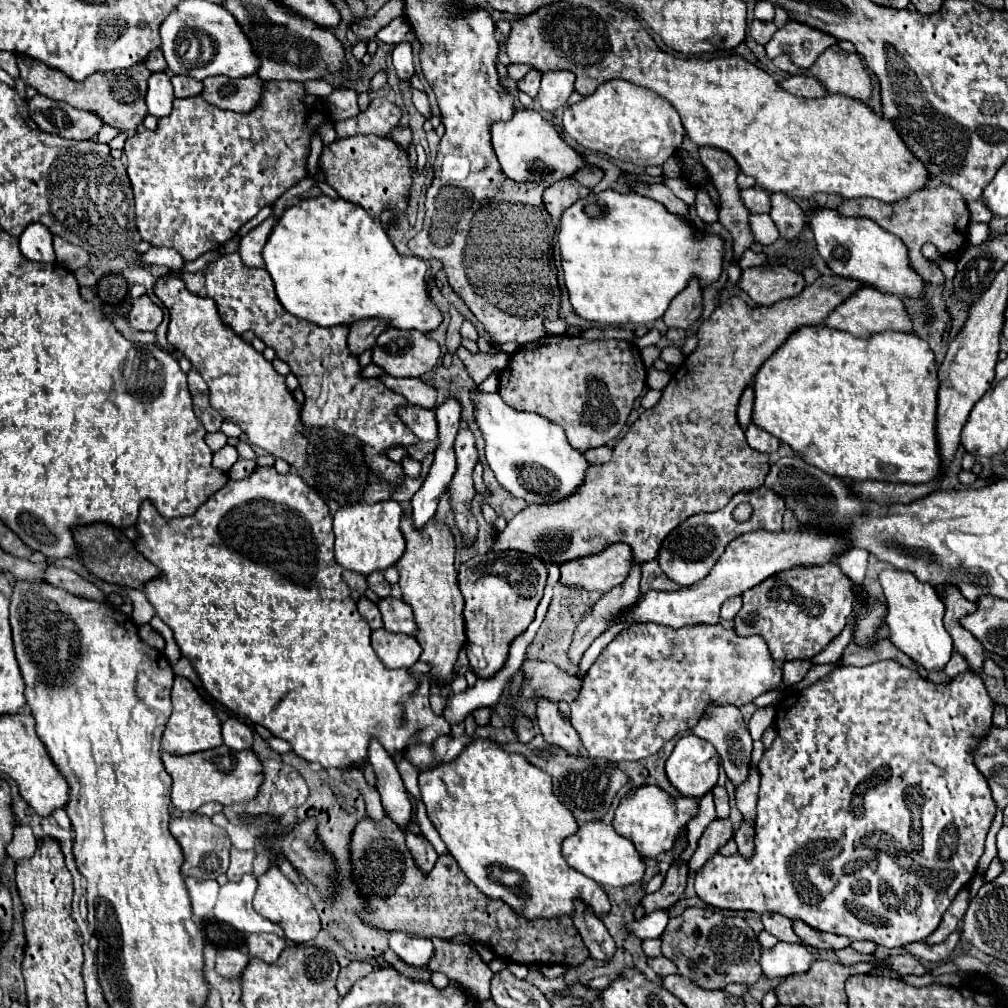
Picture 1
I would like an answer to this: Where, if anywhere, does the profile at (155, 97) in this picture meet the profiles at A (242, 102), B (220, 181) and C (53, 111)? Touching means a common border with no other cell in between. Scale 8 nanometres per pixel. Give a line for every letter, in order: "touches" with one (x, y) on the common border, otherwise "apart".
A: apart
B: touches (171, 110)
C: apart

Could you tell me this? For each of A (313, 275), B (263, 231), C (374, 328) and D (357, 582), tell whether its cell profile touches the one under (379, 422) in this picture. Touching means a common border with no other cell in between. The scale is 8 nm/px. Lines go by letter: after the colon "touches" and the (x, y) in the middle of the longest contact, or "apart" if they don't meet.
A: touches (292, 313)
B: touches (245, 264)
C: touches (347, 344)
D: apart

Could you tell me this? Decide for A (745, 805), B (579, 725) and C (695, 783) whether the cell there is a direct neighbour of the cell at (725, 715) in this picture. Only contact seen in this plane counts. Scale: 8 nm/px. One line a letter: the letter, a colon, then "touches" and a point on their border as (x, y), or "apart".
A: touches (745, 778)
B: touches (710, 705)
C: touches (707, 741)

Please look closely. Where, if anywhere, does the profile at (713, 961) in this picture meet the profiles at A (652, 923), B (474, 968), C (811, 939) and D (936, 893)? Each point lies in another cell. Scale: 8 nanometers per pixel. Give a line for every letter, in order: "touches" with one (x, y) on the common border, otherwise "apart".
A: touches (664, 929)
B: apart
C: apart
D: touches (720, 909)

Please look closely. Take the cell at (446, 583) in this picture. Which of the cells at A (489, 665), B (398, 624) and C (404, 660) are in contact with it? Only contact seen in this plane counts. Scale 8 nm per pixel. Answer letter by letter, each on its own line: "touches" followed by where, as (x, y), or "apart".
A: touches (462, 609)
B: touches (412, 613)
C: touches (419, 645)

